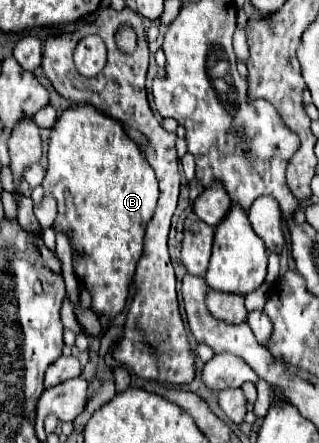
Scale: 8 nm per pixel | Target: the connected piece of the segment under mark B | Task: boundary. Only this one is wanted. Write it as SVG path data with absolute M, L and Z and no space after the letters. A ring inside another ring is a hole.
M81 104L65 110L51 128L49 166L43 180L43 190L53 194L57 200L57 218L51 228L69 238L73 250L73 270L79 282L91 294L91 310L97 316L121 314L129 298L129 286L133 282L137 260L143 254L145 230L153 218L159 196L153 168L143 158L139 146L123 132L117 120L99 114L99 110L93 106Z

